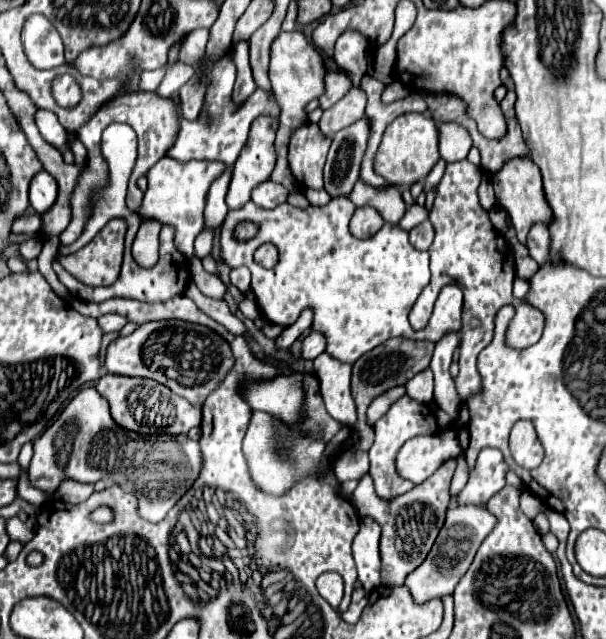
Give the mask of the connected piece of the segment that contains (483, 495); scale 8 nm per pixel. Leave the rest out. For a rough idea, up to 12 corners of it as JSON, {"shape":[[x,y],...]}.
{"shape":[[498,449],[478,455],[458,505],[482,507],[502,485],[508,465]]}

